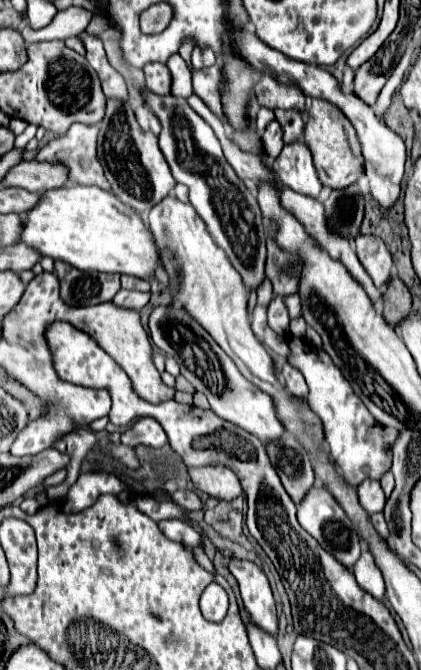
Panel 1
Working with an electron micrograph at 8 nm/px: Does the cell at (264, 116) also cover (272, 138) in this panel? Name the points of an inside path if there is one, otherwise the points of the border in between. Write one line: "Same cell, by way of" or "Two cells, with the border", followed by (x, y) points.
Two cells, with the border (261, 134), (265, 132), (268, 124), (272, 122), (272, 120), (276, 119)

